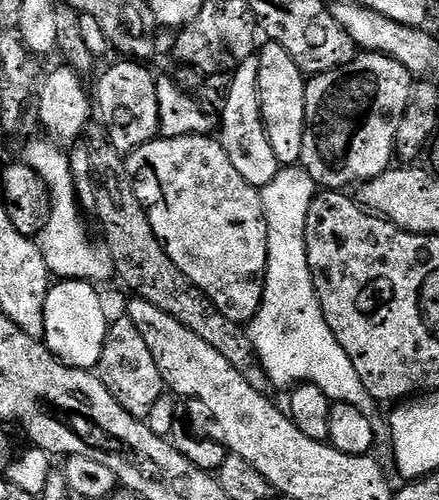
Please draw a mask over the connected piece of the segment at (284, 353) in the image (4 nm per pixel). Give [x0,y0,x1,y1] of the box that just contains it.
[248,166,393,445]

